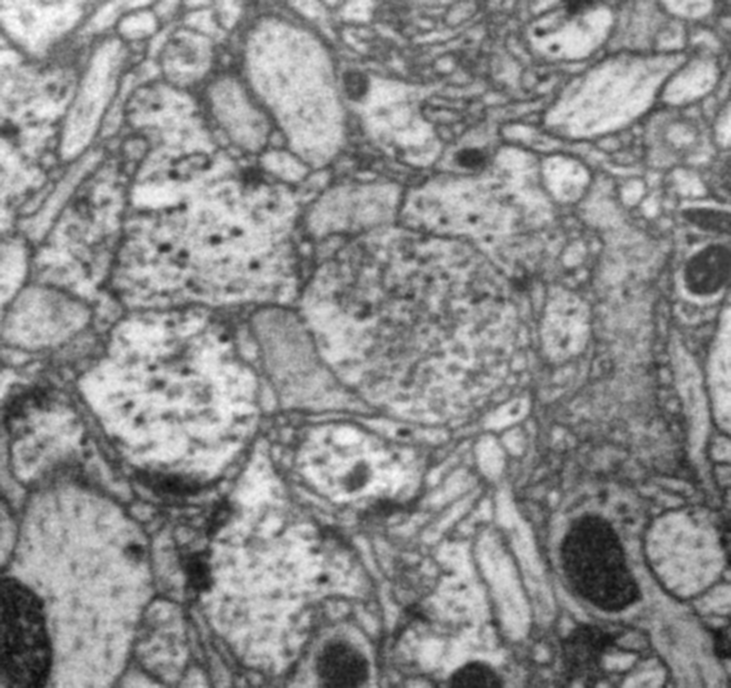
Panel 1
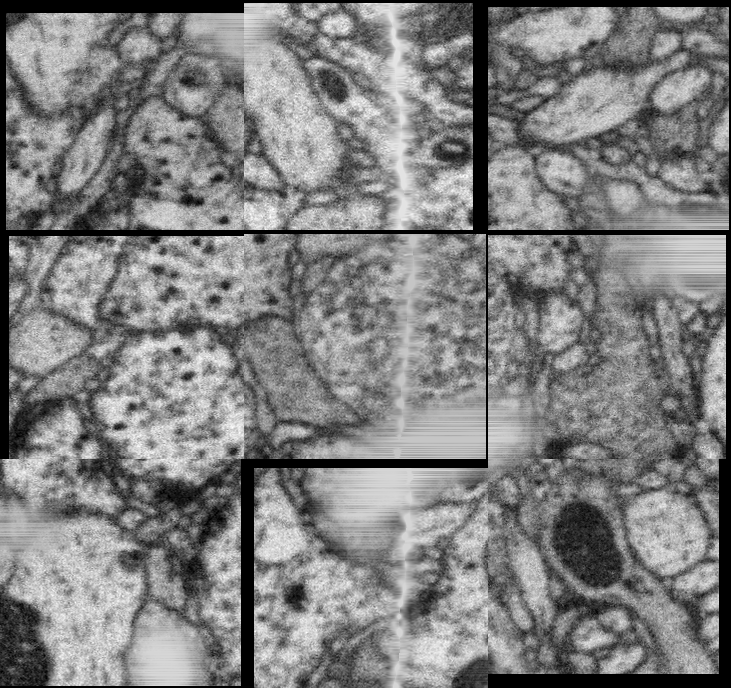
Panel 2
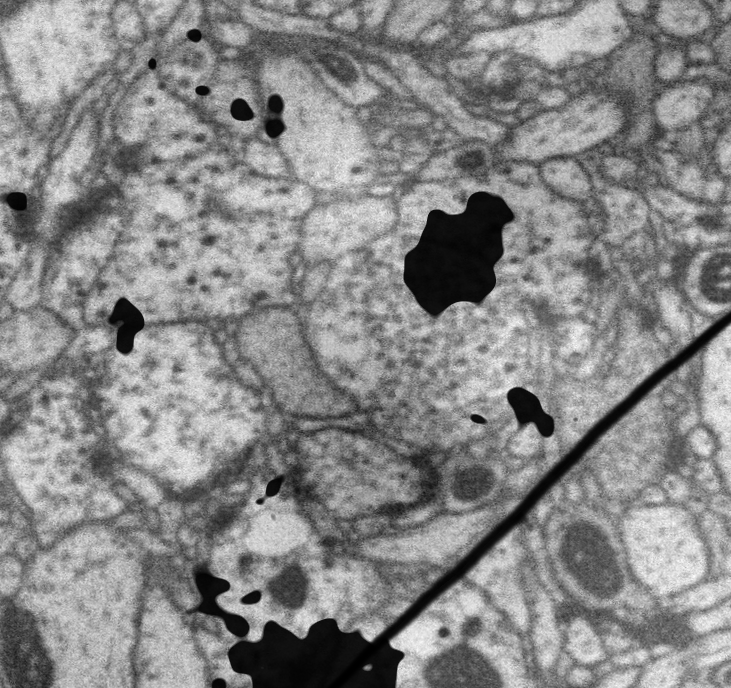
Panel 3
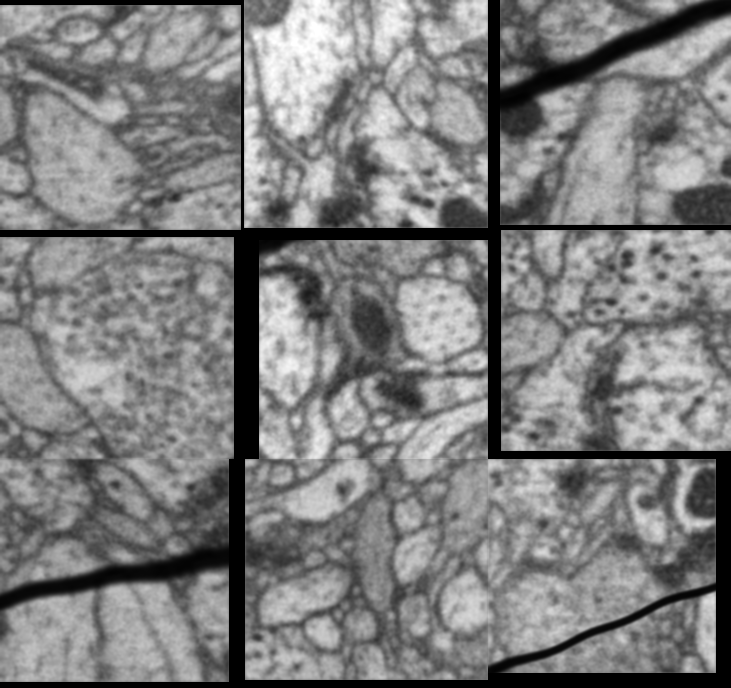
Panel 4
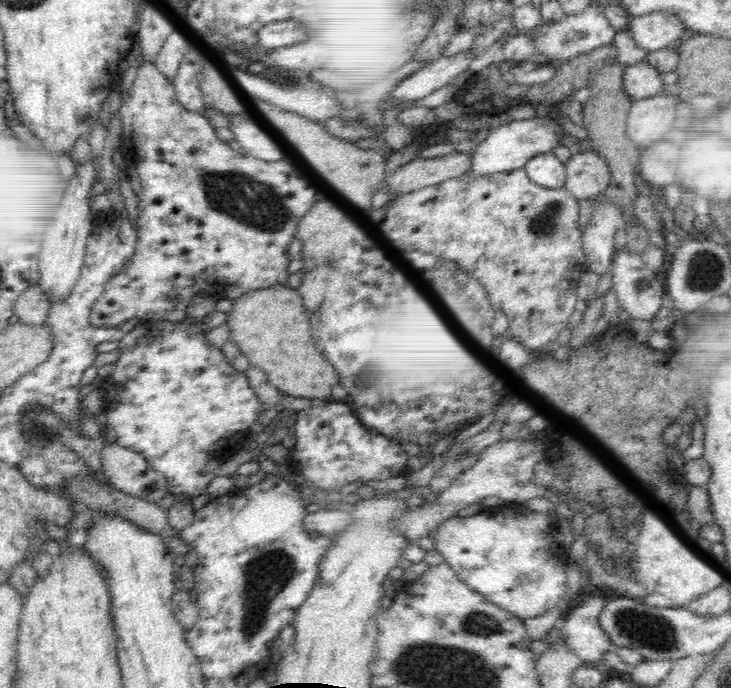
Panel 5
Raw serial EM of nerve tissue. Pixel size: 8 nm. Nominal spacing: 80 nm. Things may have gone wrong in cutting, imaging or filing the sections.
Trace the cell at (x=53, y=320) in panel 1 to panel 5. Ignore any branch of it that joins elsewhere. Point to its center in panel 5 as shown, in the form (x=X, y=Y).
(x=6, y=357)

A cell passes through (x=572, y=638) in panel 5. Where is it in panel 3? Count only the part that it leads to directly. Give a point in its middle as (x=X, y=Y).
(x=581, y=640)

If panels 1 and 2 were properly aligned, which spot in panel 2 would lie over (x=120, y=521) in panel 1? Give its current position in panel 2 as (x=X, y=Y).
(x=117, y=527)

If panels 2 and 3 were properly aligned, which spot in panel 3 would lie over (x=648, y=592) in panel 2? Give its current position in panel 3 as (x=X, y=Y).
(x=653, y=607)

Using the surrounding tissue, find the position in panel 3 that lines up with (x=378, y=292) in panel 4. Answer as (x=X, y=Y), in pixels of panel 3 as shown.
(x=595, y=528)

